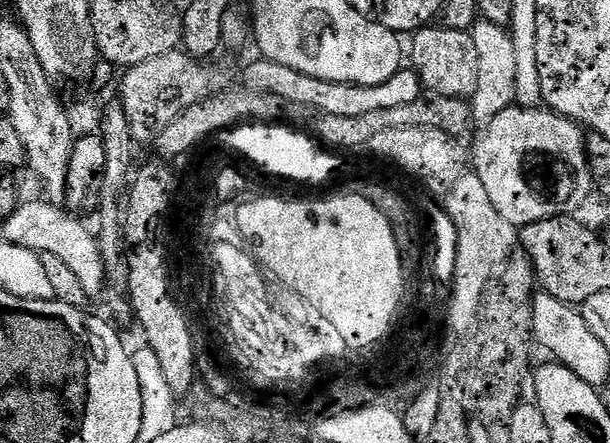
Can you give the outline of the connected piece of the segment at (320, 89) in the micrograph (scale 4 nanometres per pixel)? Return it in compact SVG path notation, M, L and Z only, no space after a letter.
M257 58L246 68L244 84L247 88L256 91L266 91L268 94L276 94L277 97L288 102L296 102L305 106L312 106L324 114L358 116L374 112L376 110L388 110L392 107L408 106L424 96L424 89L417 72L413 70L400 70L388 82L380 86L368 86L361 88L355 84L337 84L336 82L324 82L320 78L312 78L308 74L300 74L300 70L292 70L292 66L280 66L280 62L272 62L265 58Z

